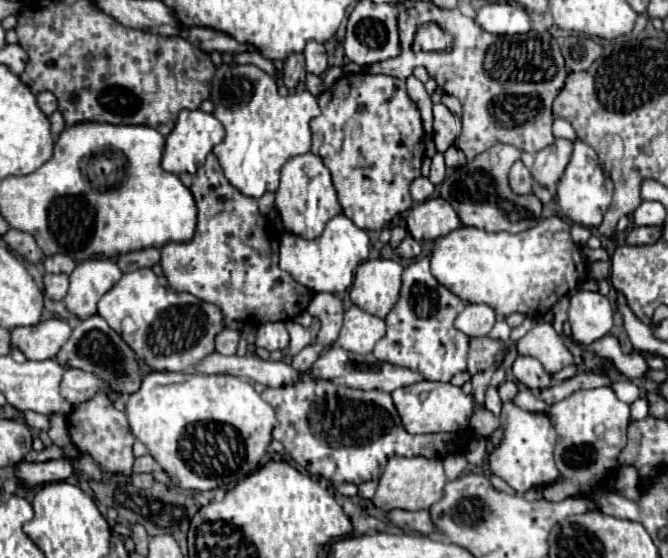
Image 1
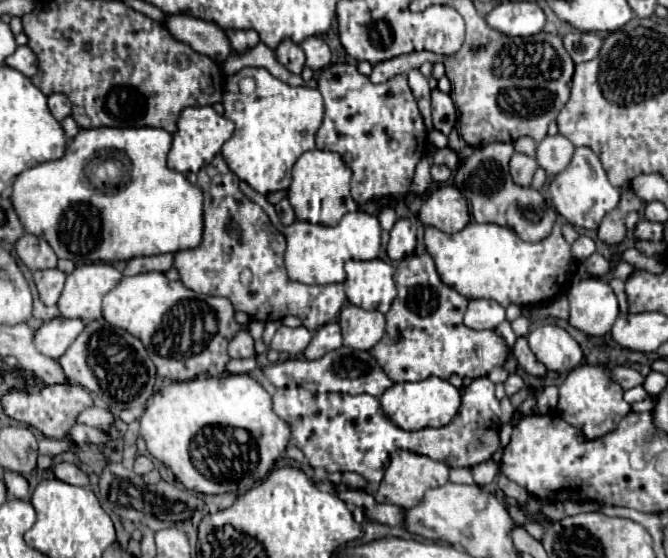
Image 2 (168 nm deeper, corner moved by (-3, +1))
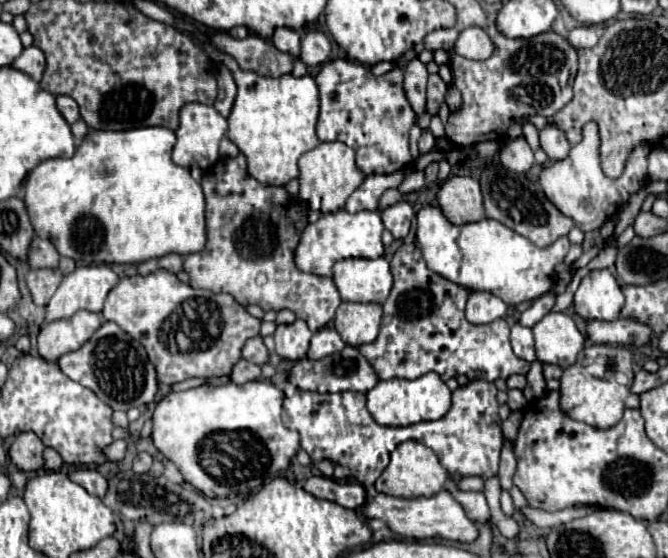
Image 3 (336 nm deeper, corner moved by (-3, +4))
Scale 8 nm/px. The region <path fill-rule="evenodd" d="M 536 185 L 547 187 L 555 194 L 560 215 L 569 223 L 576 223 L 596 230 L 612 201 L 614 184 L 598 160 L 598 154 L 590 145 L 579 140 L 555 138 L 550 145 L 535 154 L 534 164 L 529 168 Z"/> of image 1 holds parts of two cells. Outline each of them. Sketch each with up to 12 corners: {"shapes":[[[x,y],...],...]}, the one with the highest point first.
{"shapes":[[[555,138],[529,168],[536,185],[554,193],[573,141]],[[575,140],[554,201],[569,223],[596,230],[614,184]]]}

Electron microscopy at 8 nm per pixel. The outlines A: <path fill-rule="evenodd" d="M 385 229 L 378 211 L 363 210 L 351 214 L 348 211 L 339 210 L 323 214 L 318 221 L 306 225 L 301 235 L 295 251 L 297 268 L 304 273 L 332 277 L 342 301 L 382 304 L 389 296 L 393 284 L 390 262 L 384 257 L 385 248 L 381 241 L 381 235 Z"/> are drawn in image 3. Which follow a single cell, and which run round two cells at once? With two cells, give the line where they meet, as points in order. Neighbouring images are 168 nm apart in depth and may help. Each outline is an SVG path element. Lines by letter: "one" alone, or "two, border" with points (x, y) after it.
A: two, border (383, 256), (376, 256), (374, 258), (341, 258), (332, 265), (332, 276)

